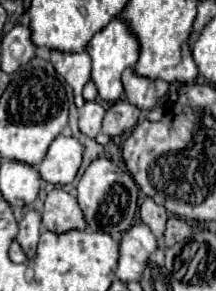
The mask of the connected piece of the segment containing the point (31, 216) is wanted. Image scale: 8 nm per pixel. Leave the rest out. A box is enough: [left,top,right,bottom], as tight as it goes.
[16,209,42,257]

